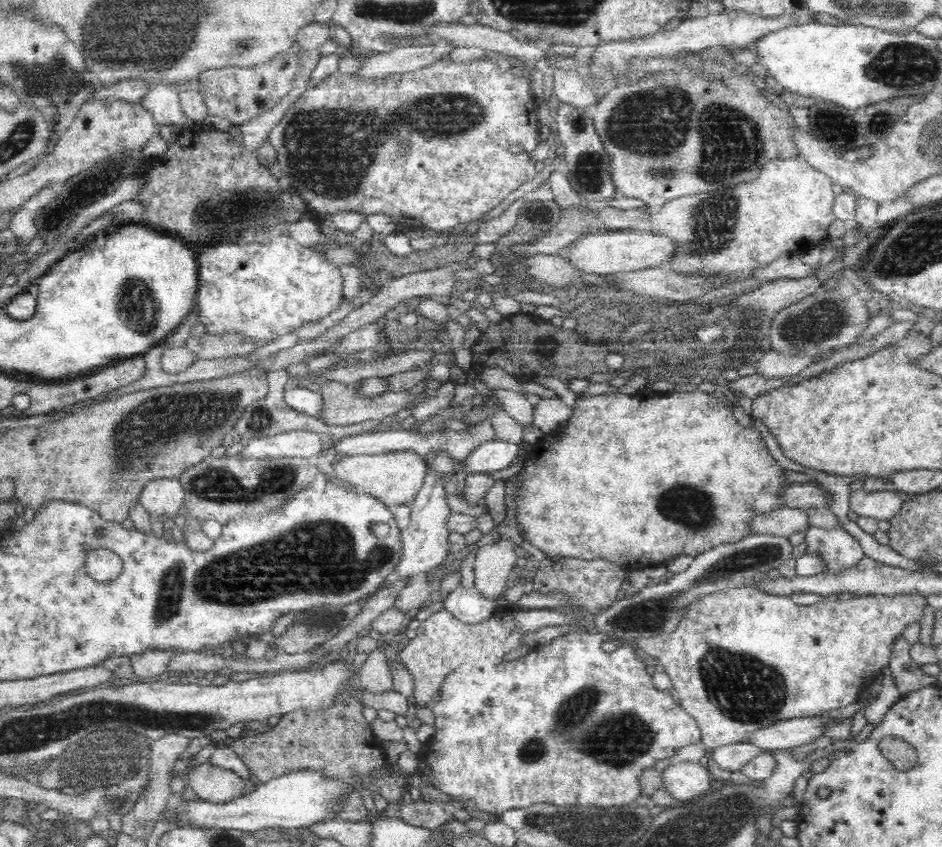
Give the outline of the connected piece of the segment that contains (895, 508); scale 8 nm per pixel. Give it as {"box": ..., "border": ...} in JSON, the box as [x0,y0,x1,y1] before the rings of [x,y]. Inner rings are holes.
{"box":[848,489,902,520],"border":[[[864,489],[850,490],[848,504],[850,510],[860,517],[890,520],[898,514],[902,506],[898,492],[866,492]]]}

